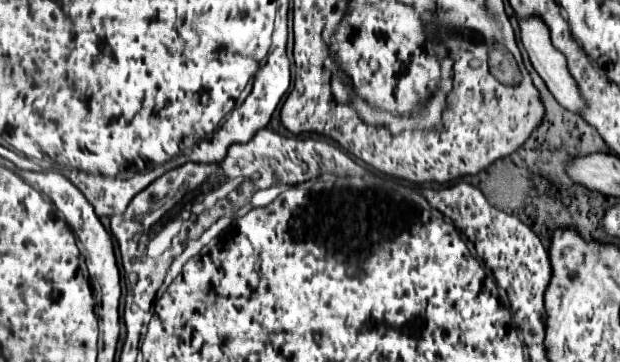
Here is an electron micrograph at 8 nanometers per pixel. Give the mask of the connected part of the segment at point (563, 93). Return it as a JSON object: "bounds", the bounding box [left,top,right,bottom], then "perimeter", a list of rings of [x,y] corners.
{"bounds":[517,17,585,115],"perimeter":[[[517,17],[517,21],[519,21],[519,29],[521,29],[521,43],[523,43],[535,71],[545,81],[547,89],[553,93],[553,97],[559,101],[559,105],[563,105],[571,113],[581,115],[585,111],[585,99],[581,99],[581,91],[577,89],[577,83],[567,69],[565,55],[553,47],[545,21],[541,21],[541,17]]]}

